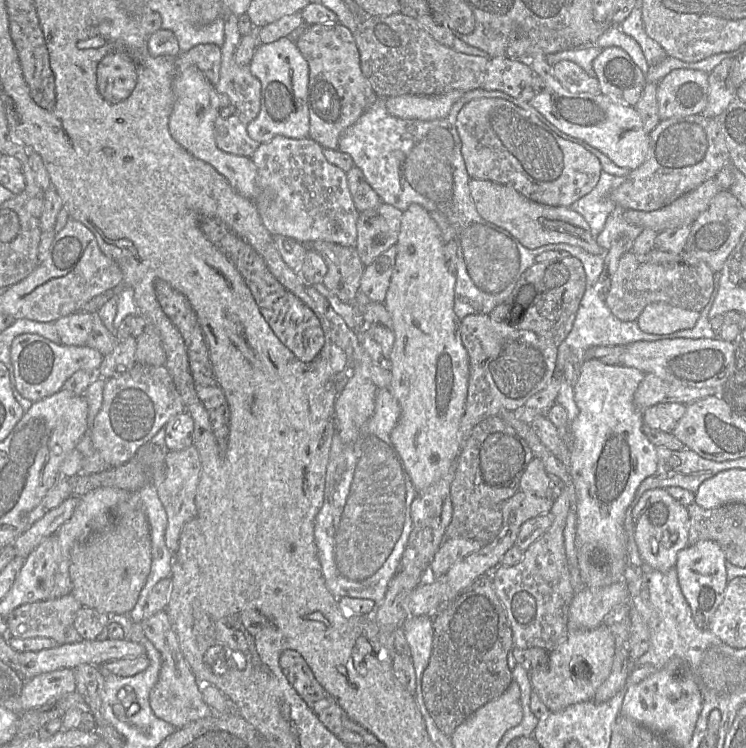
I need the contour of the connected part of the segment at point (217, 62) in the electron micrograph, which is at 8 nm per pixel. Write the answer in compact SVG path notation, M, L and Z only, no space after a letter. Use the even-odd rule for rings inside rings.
M197 45L185 53L178 54L174 61L176 72L196 66L212 85L215 86L219 81L222 50L217 45Z

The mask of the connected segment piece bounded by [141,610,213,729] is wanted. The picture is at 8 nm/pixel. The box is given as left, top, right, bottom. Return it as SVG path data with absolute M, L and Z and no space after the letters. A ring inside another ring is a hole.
M166 610L157 612L150 618L143 620L141 624L144 635L161 655L158 680L149 695L149 703L154 714L177 729L212 715L212 709L203 699L202 684L197 680L181 652Z

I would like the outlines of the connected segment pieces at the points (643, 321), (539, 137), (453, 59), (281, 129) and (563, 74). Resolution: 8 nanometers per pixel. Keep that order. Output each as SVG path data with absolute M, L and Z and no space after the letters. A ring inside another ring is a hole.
M663 302L648 304L639 317L637 324L649 334L670 334L679 330L691 329L700 317L700 312L683 309Z
M483 97L469 101L457 115L456 128L472 179L509 185L528 199L564 207L588 194L599 181L602 166L594 154L561 138L537 115L506 99Z
M404 14L368 16L354 36L362 73L378 97L468 91L480 88L485 80L488 58L463 54L439 43Z
M282 37L261 44L248 66L261 83L261 107L257 117L247 126L249 136L260 144L275 136L293 139L309 137L309 66L295 42L290 37Z
M562 60L552 66L553 73L561 85L570 92L601 93L596 77L589 76L579 65Z

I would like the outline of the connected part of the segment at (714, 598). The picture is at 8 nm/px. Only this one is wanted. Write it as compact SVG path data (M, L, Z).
M701 540L694 545L688 545L678 552L675 568L693 620L699 628L708 629L712 616L723 600L728 584L726 556L723 549L711 540Z

